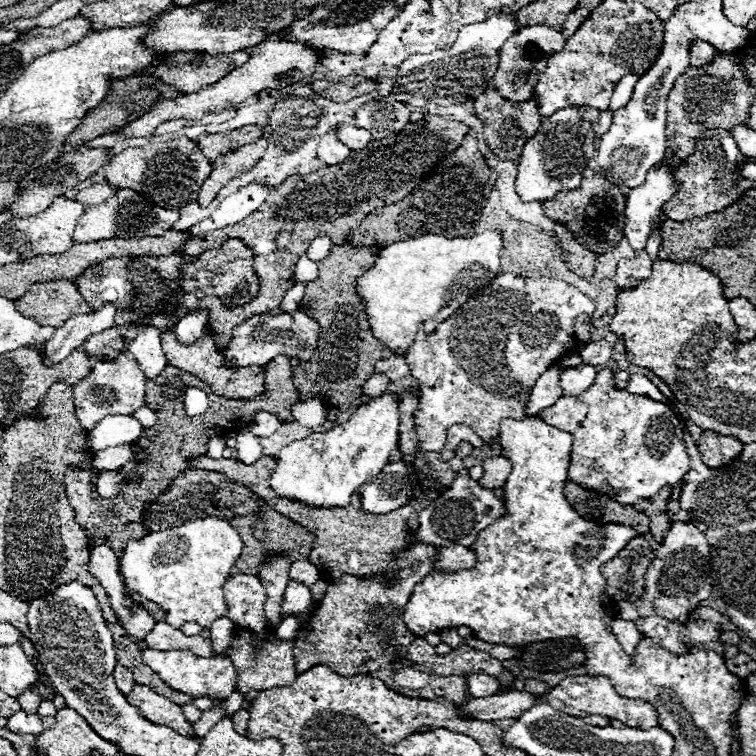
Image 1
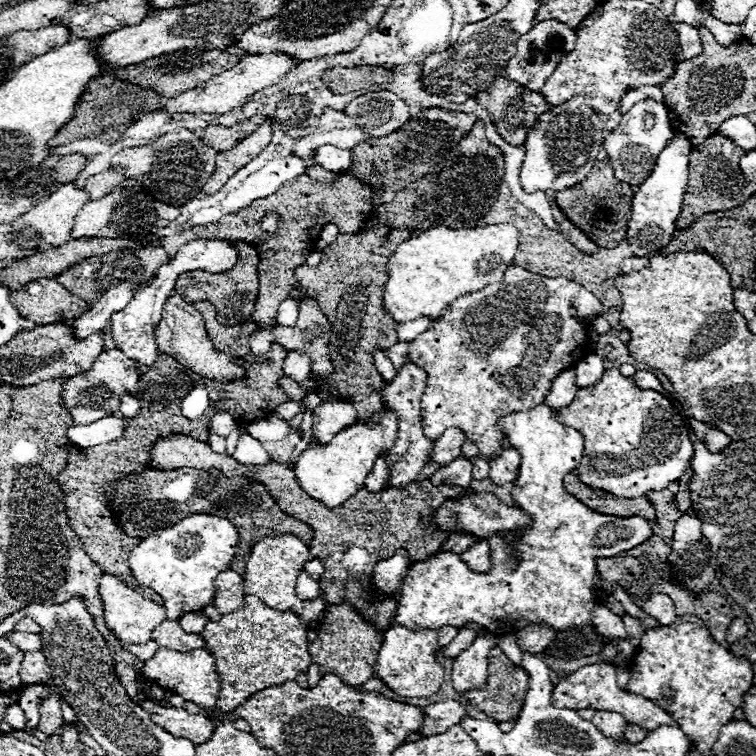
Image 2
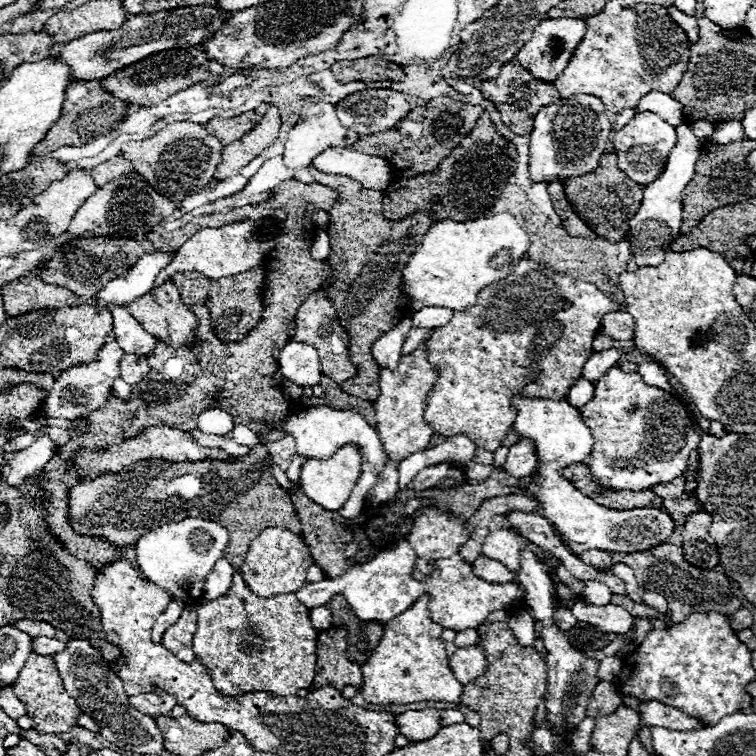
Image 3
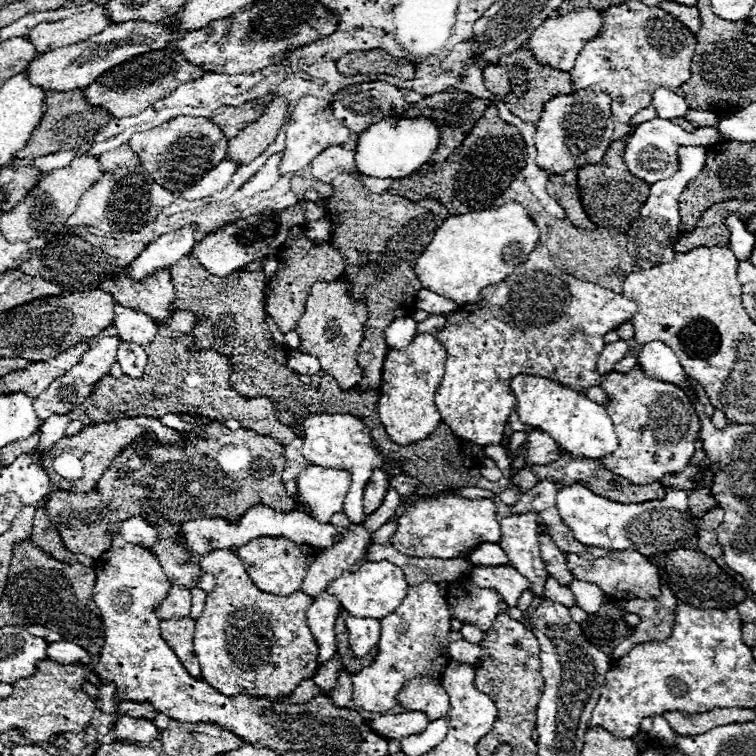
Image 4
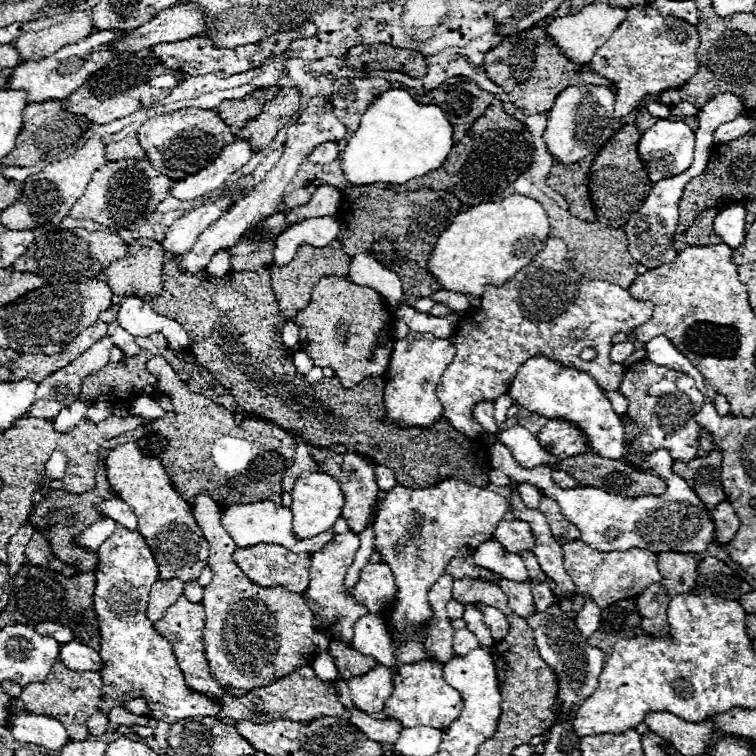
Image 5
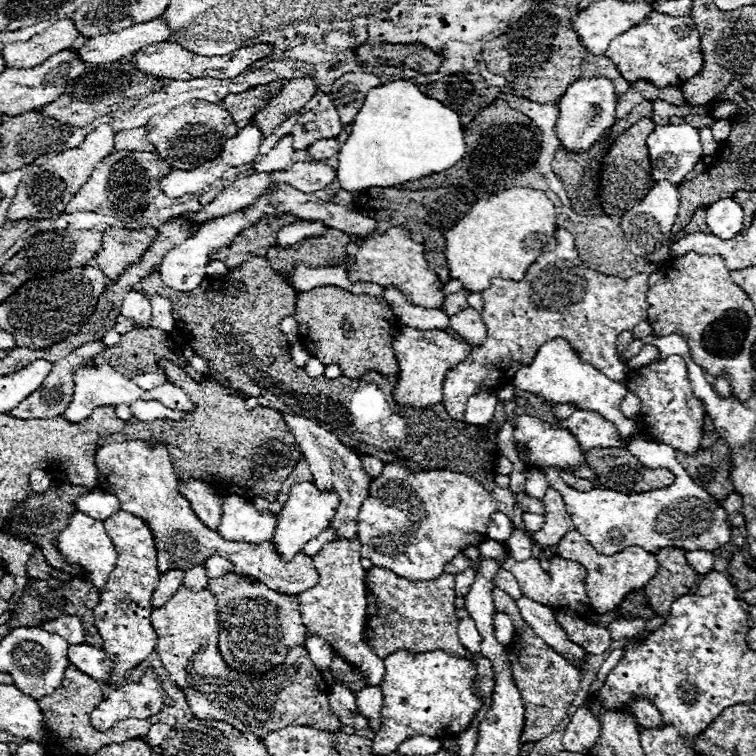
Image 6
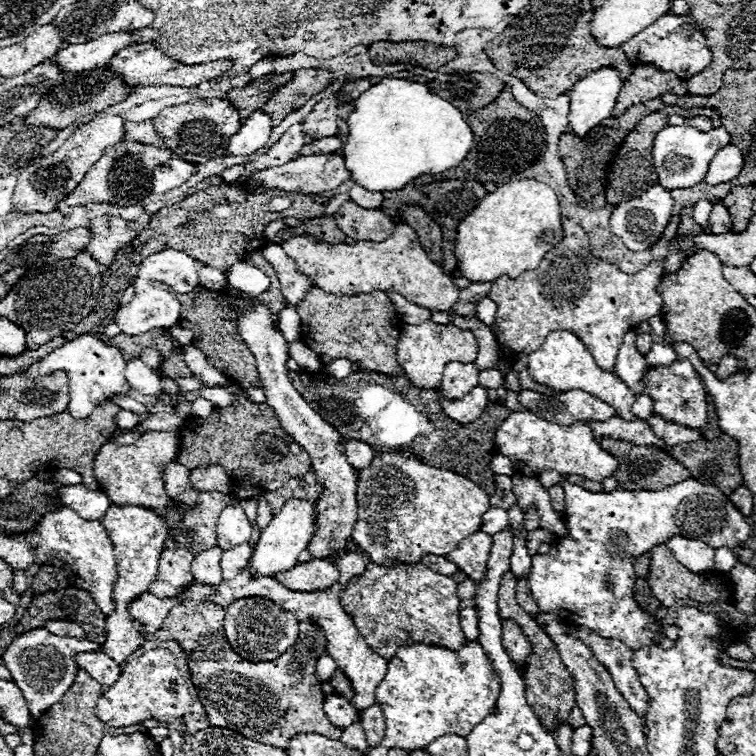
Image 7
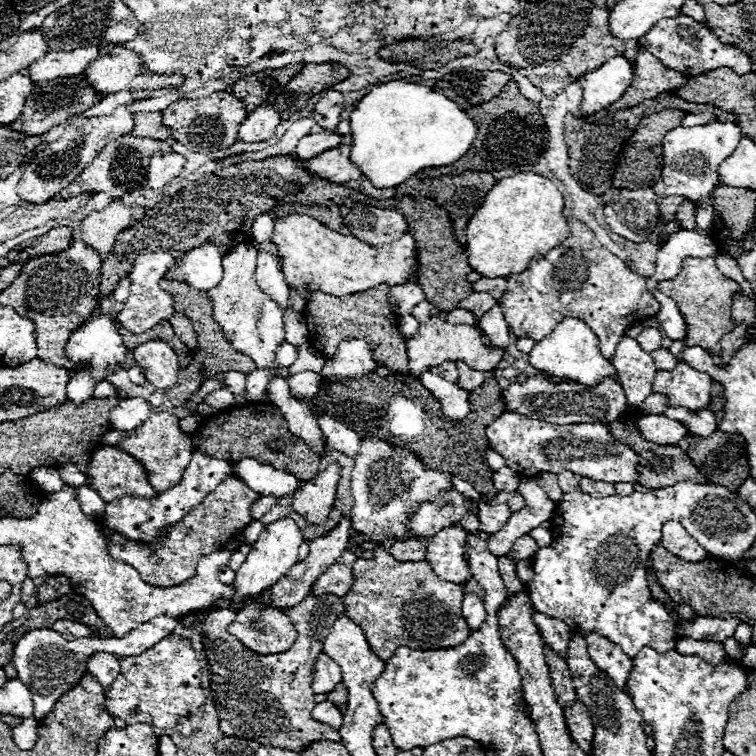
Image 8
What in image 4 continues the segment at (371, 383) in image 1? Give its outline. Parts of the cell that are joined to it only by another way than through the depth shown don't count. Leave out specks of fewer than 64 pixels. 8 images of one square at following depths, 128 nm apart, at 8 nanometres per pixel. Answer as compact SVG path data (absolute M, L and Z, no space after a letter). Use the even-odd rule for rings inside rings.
M514 200L480 212L448 216L416 262L416 274L426 288L418 294L416 308L428 314L452 314L460 308L458 304L478 302L484 286L498 284L524 264L530 252L538 246L538 238L540 230L528 216L528 210ZM396 318L388 328L388 348L406 348L416 334L416 322L412 318Z

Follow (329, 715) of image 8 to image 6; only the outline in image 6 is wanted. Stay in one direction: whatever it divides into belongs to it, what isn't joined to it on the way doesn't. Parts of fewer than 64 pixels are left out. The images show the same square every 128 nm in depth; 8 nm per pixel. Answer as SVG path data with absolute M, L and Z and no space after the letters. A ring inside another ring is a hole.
M334 684L330 688L330 712L344 724L354 730L368 728L368 720L358 712L354 694L342 684Z

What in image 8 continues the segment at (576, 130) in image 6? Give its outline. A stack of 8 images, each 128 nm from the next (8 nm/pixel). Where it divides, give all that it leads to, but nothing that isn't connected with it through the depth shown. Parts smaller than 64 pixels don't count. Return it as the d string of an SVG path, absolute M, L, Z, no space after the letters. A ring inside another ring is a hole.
M612 56L600 68L582 76L584 98L580 106L582 116L590 116L614 104L630 86L634 78L634 62L626 56Z

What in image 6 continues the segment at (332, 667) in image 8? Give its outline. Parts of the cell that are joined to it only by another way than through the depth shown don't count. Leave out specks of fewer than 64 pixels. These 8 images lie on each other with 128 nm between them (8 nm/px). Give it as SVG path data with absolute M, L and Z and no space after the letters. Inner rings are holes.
M310 636L306 646L308 646L308 652L310 652L312 662L316 664L316 668L320 672L328 670L330 664L332 664L332 658L334 658L334 650L320 636Z

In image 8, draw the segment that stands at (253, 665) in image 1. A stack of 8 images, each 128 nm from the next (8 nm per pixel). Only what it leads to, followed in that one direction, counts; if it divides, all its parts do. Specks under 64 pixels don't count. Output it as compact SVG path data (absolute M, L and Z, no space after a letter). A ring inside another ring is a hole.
M168 410L150 414L138 428L134 428L132 436L120 438L116 444L118 450L134 456L138 462L144 464L144 470L148 474L148 482L152 484L152 488L156 488L156 492L164 492L164 490L176 486L180 482L188 462L190 462L190 456L192 456L190 434L180 430L178 420L180 418ZM248 604L244 612L238 612L228 626L228 632L258 654L286 652L298 638L298 632L286 614L276 612L274 608L260 608L258 604Z

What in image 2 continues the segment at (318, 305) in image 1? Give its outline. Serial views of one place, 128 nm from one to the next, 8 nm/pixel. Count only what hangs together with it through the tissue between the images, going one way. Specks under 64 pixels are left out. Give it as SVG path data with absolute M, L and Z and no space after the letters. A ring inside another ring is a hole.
M386 226L362 228L356 234L338 234L336 240L324 248L324 256L318 266L296 270L296 278L306 288L306 296L318 300L334 332L328 348L336 374L332 378L316 376L316 390L324 388L334 396L344 396L350 402L360 402L382 388L384 382L374 366L372 352L376 348L388 350L398 342L398 322L384 310L388 258L396 252L398 244L410 240L410 236L410 230ZM284 376L284 380L280 380L280 388L288 394L290 400L300 400L302 394L304 394L302 388L300 388L292 378L286 378L286 376Z

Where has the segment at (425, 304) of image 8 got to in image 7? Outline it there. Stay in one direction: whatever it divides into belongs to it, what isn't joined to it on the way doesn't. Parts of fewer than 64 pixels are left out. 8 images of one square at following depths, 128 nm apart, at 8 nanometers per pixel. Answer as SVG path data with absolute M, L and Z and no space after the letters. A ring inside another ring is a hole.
M388 294L392 298L392 302L398 306L398 314L402 316L404 324L422 324L426 320L430 320L430 310L424 306L418 306L414 302L408 302L404 296L400 294Z

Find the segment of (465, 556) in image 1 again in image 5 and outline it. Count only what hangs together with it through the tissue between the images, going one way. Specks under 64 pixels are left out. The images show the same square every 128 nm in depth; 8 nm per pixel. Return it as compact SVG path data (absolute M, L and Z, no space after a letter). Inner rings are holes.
M500 580L496 582L500 588L504 588L504 592L508 592L508 600L510 600L510 606L512 606L512 612L516 612L518 616L522 618L528 618L530 614L536 612L534 608L534 598L532 598L532 592L530 592L530 586L528 582L524 584L516 584L512 580Z

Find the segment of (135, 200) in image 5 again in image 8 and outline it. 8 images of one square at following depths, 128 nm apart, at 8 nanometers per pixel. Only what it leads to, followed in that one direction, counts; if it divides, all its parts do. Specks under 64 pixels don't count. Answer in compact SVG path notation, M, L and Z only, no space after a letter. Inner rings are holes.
M128 132L116 140L110 140L100 150L96 160L92 160L92 164L88 164L88 168L84 168L84 172L80 172L80 176L76 176L76 180L72 184L68 184L66 188L60 190L60 198L76 196L80 192L106 192L112 198L122 198L126 192L136 190L146 182L146 170L148 170L152 152L162 152L162 150L172 152L172 146L166 140L134 136L132 132Z

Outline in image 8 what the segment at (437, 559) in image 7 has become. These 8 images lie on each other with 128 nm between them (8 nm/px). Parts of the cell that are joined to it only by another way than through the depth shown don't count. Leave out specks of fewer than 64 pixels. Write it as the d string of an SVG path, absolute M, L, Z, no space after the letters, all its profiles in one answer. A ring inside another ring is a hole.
M406 540L406 542L396 542L388 548L388 552L396 560L424 560L426 554L426 542L418 540Z

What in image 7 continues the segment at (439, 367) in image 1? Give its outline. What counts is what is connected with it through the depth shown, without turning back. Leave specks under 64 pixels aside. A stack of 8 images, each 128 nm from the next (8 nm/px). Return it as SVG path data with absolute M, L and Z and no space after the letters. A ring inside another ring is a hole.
M562 220L562 228L564 240L544 256L538 268L526 270L520 278L502 276L494 280L488 298L498 304L500 342L514 352L528 354L540 348L550 332L570 330L584 340L600 368L612 372L624 334L662 312L656 284L660 284L664 260L654 260L636 274L624 274L616 264L608 264L592 254L590 238L582 226ZM448 362L442 374L442 392L446 398L456 400L478 386L478 368L474 364Z

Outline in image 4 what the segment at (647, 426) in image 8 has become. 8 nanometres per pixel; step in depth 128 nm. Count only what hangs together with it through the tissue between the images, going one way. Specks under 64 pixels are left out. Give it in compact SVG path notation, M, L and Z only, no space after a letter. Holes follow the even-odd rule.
M530 430L528 442L526 442L526 462L532 464L550 464L552 460L558 460L562 456L560 446L556 440L542 432L542 430Z

